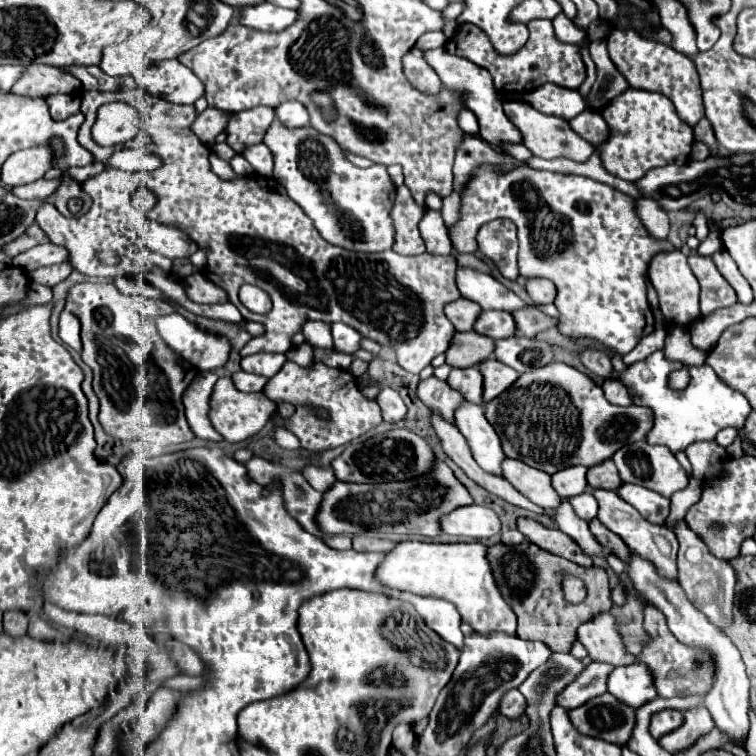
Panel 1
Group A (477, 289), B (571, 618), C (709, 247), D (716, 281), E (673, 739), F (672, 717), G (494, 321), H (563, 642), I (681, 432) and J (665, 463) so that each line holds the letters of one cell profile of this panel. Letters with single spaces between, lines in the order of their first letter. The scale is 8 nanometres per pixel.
A
B H
C
D
E
F
G
I
J

